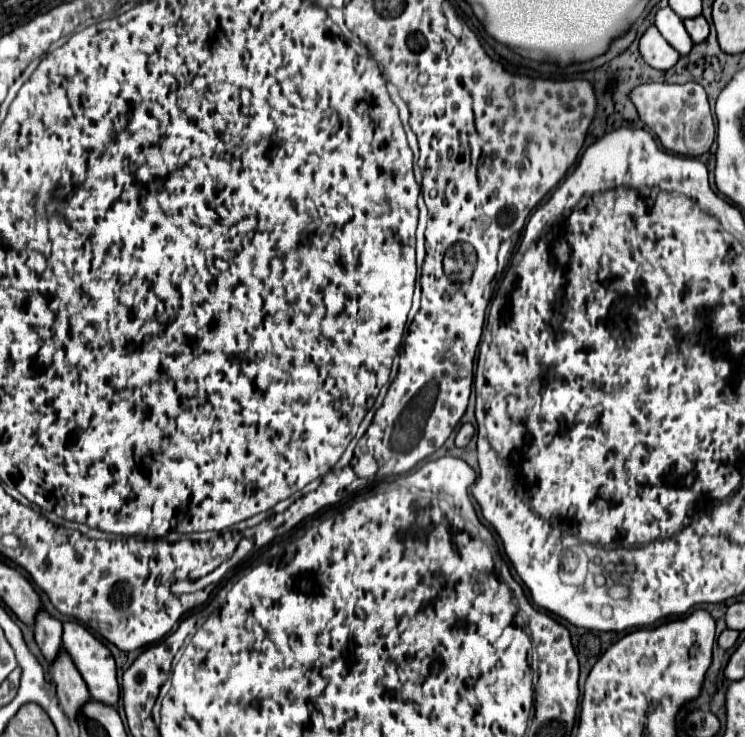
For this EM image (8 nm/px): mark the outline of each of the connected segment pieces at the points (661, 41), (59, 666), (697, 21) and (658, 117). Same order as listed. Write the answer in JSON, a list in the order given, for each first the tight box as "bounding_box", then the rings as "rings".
[{"bounding_box":[639,26,681,70],"rings":[[[649,26],[645,30],[645,34],[641,36],[639,50],[641,50],[641,56],[645,58],[645,62],[649,66],[653,66],[655,70],[669,70],[681,58],[681,54],[659,34],[659,30],[655,26]]]},{"bounding_box":[51,650,89,720],"rings":[[[59,650],[57,658],[51,664],[51,676],[55,680],[55,688],[57,688],[57,698],[59,704],[63,706],[65,714],[75,720],[77,718],[77,710],[83,702],[89,702],[89,690],[79,674],[79,670],[75,668],[71,656],[65,650]]]},{"bounding_box":[685,16,709,44],"rings":[[[703,16],[685,20],[685,28],[687,28],[687,32],[689,32],[689,36],[693,38],[695,44],[703,42],[703,40],[709,36],[709,22],[707,22]]]},{"bounding_box":[631,82,715,156],"rings":[[[697,82],[687,84],[643,84],[631,94],[641,120],[659,136],[665,150],[677,152],[681,156],[701,156],[705,154],[715,138],[715,124],[707,94]]]}]

